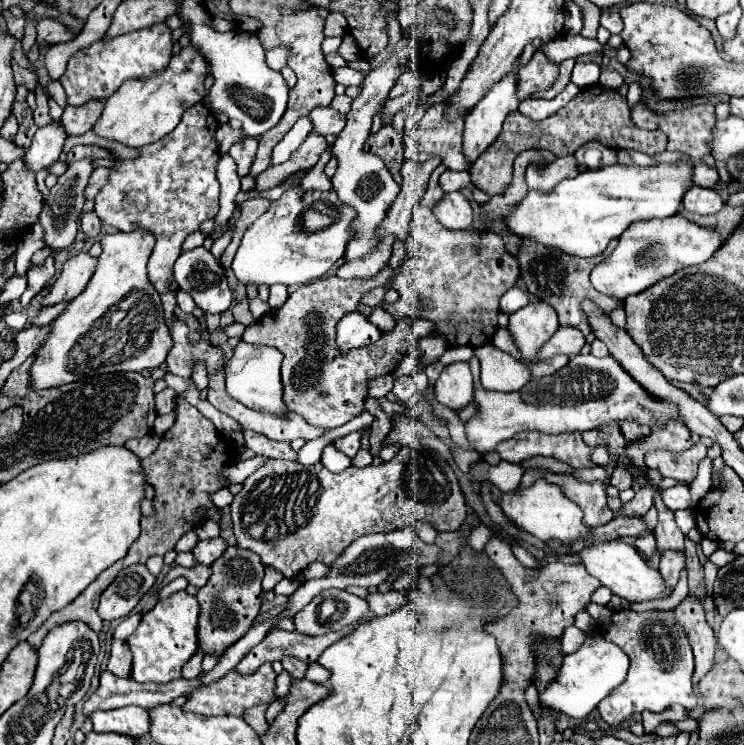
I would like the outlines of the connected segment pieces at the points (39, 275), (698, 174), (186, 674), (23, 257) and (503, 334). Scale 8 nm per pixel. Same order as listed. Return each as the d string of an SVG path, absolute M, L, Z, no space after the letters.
M52 256L46 258L46 262L42 266L36 266L36 268L28 270L28 288L22 294L22 298L20 298L24 308L28 308L30 300L46 286L46 282L52 278L52 274L54 274L54 260L52 260Z
M698 162L694 166L694 174L692 174L692 180L696 186L702 186L702 188L714 188L718 184L718 172L716 168L704 164L704 162Z
M196 652L186 664L184 664L184 670L182 670L182 678L196 678L202 670L200 670L200 664L202 664L202 658L204 654L202 652Z
M39 221L26 232L26 236L22 238L22 242L18 244L16 250L16 274L24 274L28 270L28 262L32 258L32 254L36 250L40 250L44 246L44 230L40 226Z
M498 328L498 332L494 334L492 344L494 344L496 348L508 352L508 354L510 354L512 358L516 358L516 360L524 360L524 358L520 356L520 350L516 350L516 344L512 342L512 336L508 334L508 328Z

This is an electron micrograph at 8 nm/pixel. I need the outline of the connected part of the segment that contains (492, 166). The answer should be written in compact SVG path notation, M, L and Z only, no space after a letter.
M594 84L590 88L580 90L580 94L572 102L568 102L568 106L562 106L556 114L552 114L552 118L546 118L544 122L532 122L530 118L524 118L518 110L508 114L496 142L492 142L492 146L488 146L488 150L484 150L484 154L480 154L478 160L472 164L470 168L472 184L488 192L490 196L502 194L504 188L512 180L512 162L516 154L520 154L522 150L544 148L544 150L554 152L556 156L568 156L592 140L598 140L600 144L614 148L614 150L628 148L628 150L644 152L650 156L662 154L668 142L664 132L642 130L632 122L630 108L624 96L620 96L616 90Z

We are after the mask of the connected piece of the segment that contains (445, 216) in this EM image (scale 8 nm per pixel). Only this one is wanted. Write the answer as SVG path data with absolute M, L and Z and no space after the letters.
M450 192L432 208L436 220L448 230L468 230L472 226L472 208L462 192Z

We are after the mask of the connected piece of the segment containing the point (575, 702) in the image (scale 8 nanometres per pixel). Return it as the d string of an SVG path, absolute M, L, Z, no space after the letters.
M594 632L586 638L586 642L582 644L580 650L564 656L556 678L538 692L538 704L552 708L556 712L562 712L570 718L582 720L598 706L598 702L602 698L606 698L610 694L612 688L616 688L620 682L624 682L628 664L630 664L630 660L624 654L624 650L620 650L612 642L606 642L600 634Z

